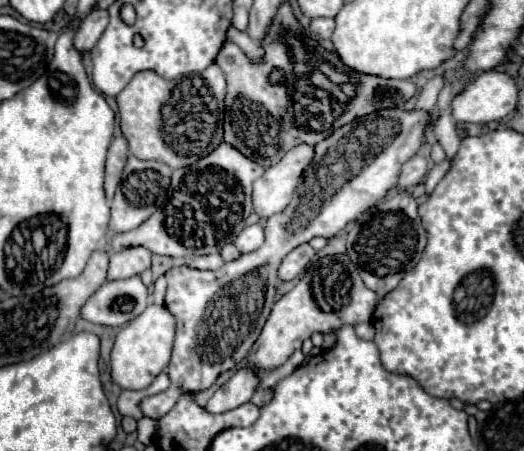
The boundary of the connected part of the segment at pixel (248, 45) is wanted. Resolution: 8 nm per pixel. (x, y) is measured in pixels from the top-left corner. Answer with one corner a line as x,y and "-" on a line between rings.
230,28
226,36
228,36
226,40
236,42
250,60
256,60
256,64
260,64
260,60
264,60
264,48
258,42
254,42
246,32
238,32
236,28

